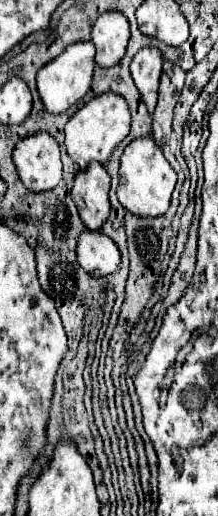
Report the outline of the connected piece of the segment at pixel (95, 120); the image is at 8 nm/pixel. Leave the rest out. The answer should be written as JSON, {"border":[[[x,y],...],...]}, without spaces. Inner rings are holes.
{"border":[[[107,92],[99,98],[89,100],[65,124],[65,136],[67,136],[65,148],[67,148],[69,158],[79,166],[79,170],[87,170],[91,162],[107,164],[107,160],[115,152],[115,148],[129,134],[129,124],[131,124],[131,114],[129,114],[129,108],[121,96]]]}

